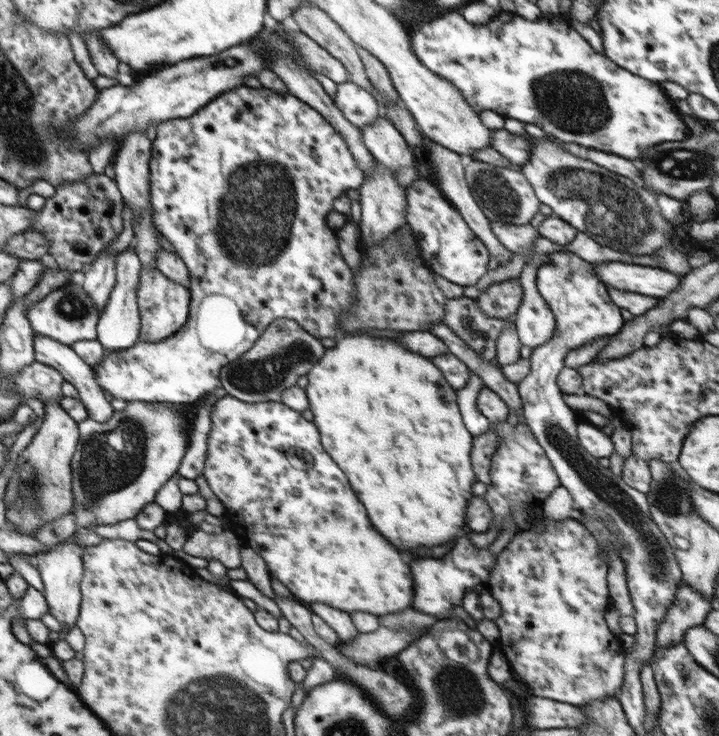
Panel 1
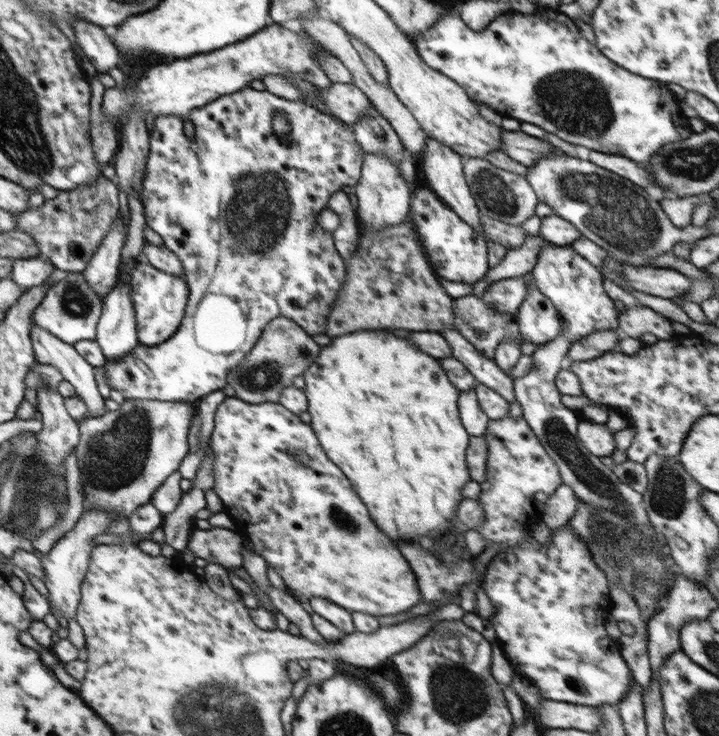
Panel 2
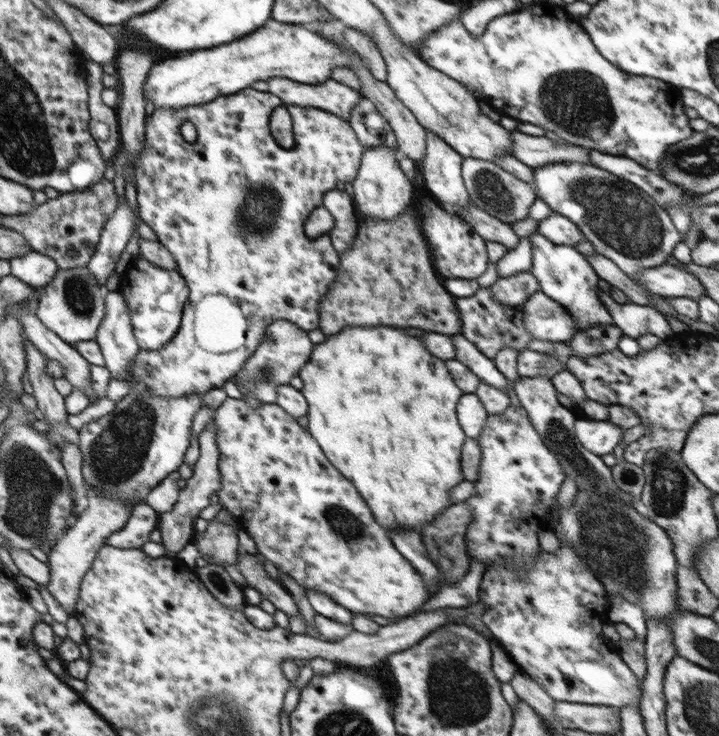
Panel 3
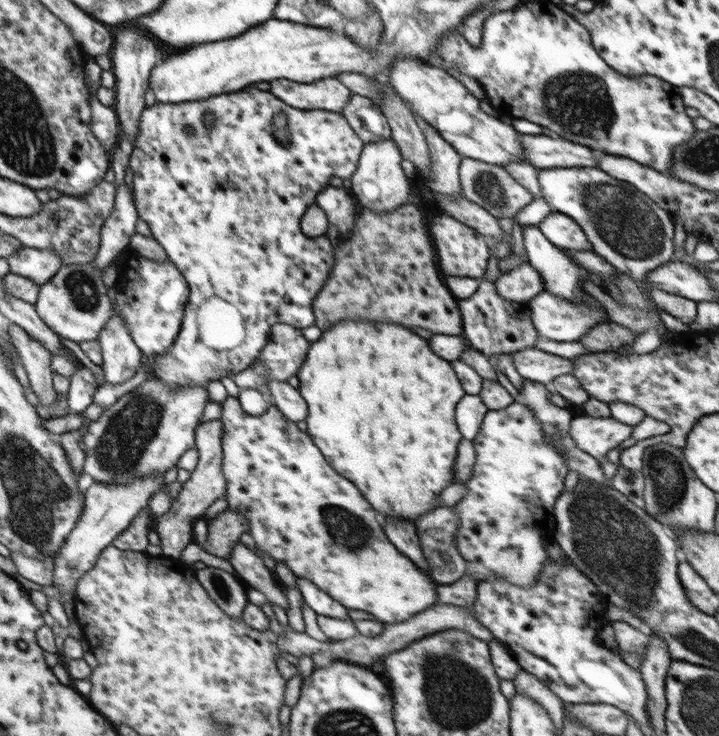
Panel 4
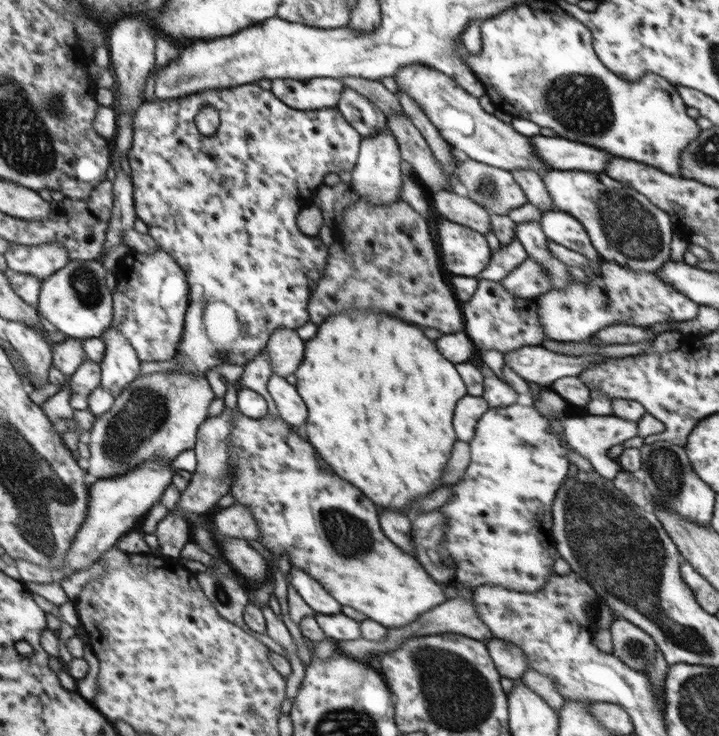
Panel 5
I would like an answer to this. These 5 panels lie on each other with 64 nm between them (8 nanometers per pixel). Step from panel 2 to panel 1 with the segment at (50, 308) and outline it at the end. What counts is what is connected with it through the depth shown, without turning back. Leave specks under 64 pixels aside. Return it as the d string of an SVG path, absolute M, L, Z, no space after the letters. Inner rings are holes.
M76 271L71 282L53 290L36 304L24 307L25 324L32 327L35 335L47 336L68 346L79 340L98 338L100 310L83 287L85 278L84 271Z

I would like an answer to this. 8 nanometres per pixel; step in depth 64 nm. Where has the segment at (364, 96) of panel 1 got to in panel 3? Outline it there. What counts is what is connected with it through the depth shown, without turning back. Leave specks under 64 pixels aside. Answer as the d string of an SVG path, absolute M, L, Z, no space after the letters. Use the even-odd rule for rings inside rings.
M270 78L268 92L282 99L284 104L314 107L349 120L351 108L361 101L361 94L340 82L328 79L318 85L293 82L288 78Z

